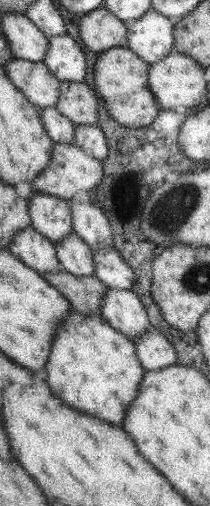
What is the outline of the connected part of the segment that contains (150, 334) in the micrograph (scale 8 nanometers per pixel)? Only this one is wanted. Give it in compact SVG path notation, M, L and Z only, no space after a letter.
M155 329L143 332L132 341L137 360L143 371L159 371L165 366L177 364L177 355L169 341Z

